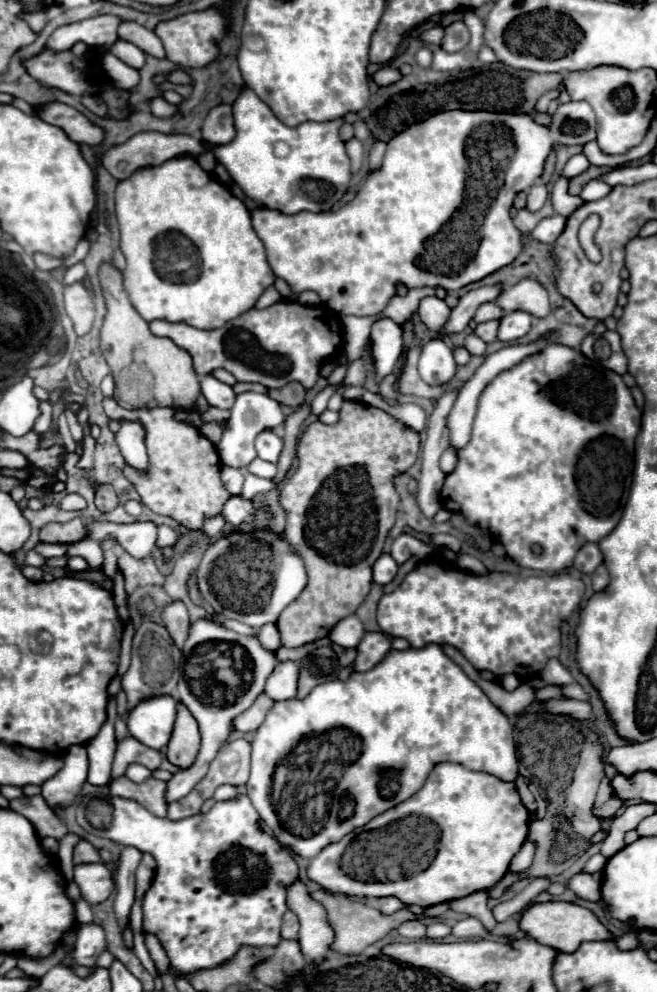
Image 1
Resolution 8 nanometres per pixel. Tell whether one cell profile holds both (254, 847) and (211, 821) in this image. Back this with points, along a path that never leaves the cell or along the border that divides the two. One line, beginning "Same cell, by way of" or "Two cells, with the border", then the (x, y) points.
Same cell, by way of (250, 831)

